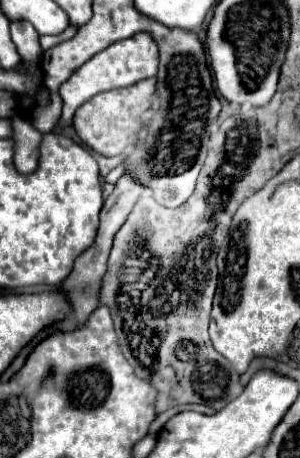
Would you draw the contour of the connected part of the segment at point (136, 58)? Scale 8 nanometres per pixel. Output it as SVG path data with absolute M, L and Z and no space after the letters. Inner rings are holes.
M137 33L129 39L121 39L121 41L115 41L113 45L109 45L105 51L97 53L95 57L91 57L87 63L83 63L59 89L61 93L61 99L63 99L63 115L59 119L59 125L69 125L72 119L73 126L73 113L77 107L81 107L83 103L87 103L91 97L95 97L97 93L103 93L107 89L119 89L119 87L129 87L129 85L135 85L137 81L141 79L149 79L149 77L155 77L157 75L157 65L159 65L159 45L157 41L153 39L151 33Z

